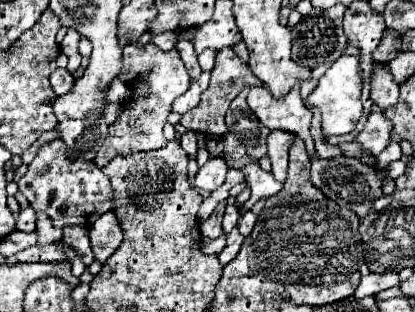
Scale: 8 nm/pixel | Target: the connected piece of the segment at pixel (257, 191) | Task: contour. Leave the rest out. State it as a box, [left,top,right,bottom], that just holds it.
[224,155,281,212]

